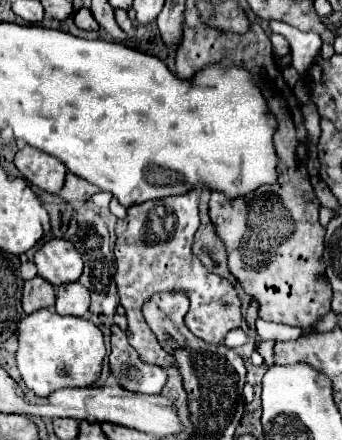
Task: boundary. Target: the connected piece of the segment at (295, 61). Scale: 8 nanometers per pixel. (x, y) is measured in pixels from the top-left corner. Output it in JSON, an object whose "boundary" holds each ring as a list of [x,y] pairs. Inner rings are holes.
{"boundary":[[[270,22],[270,30],[282,34],[292,48],[292,66],[298,70],[300,76],[306,74],[306,70],[312,64],[312,58],[322,46],[322,36],[316,32],[300,32],[284,22]]]}

